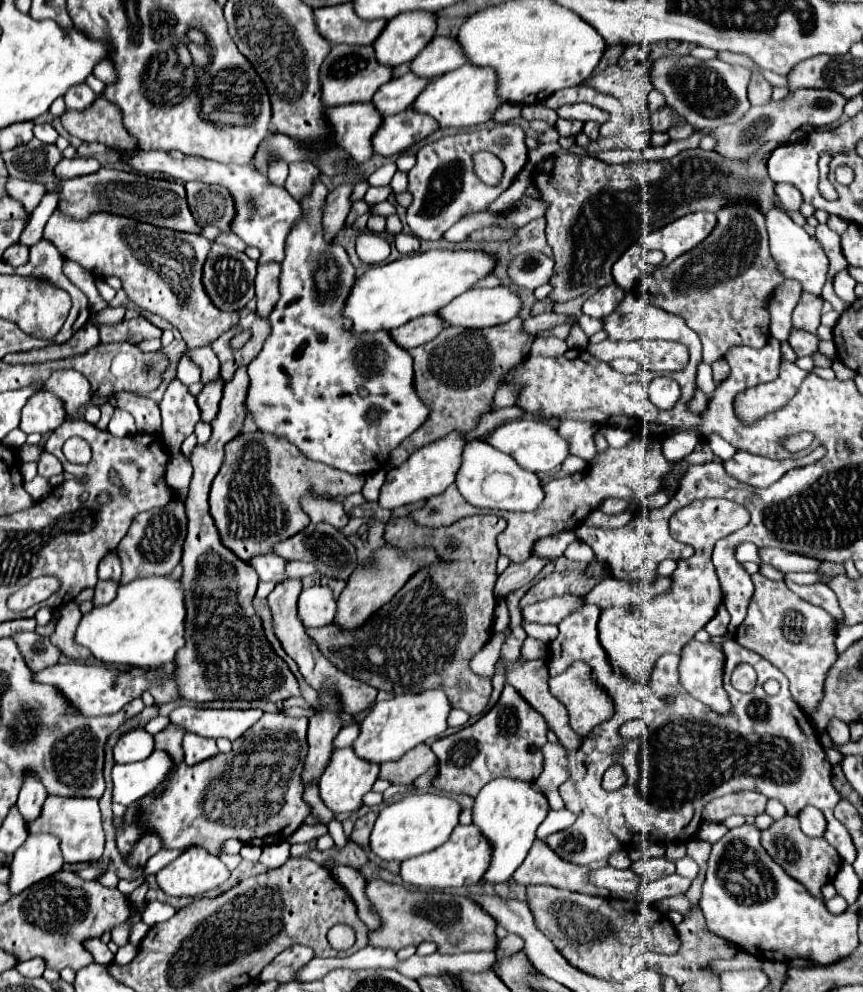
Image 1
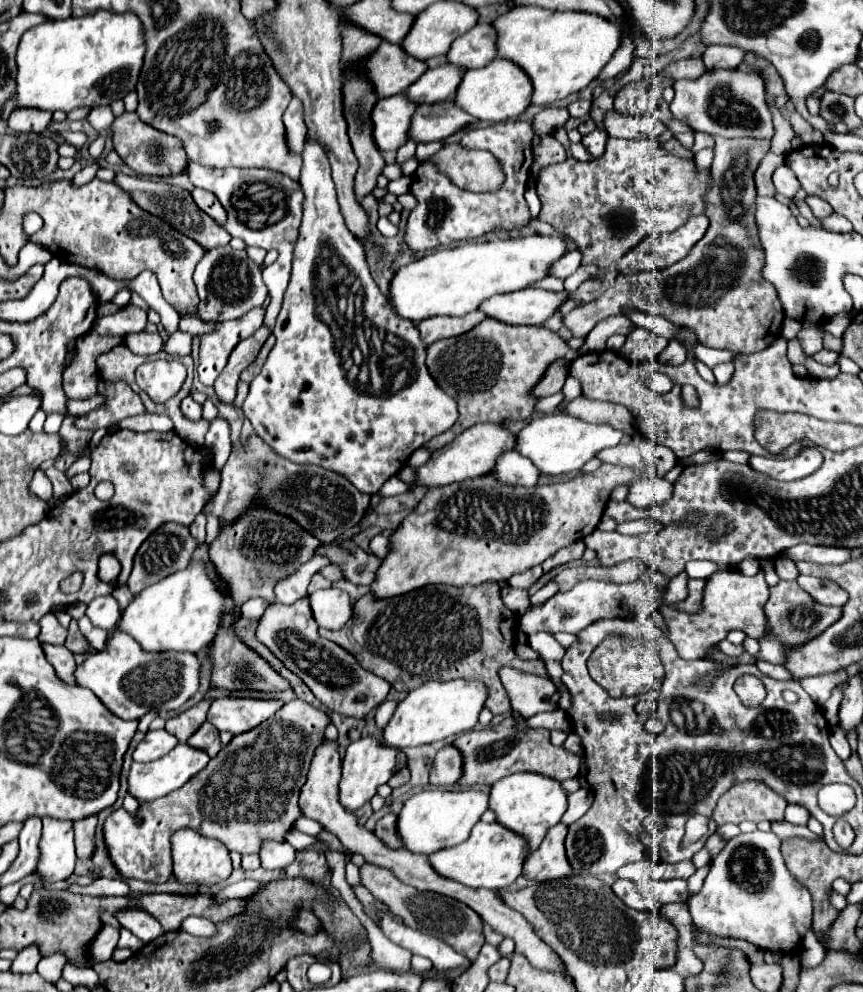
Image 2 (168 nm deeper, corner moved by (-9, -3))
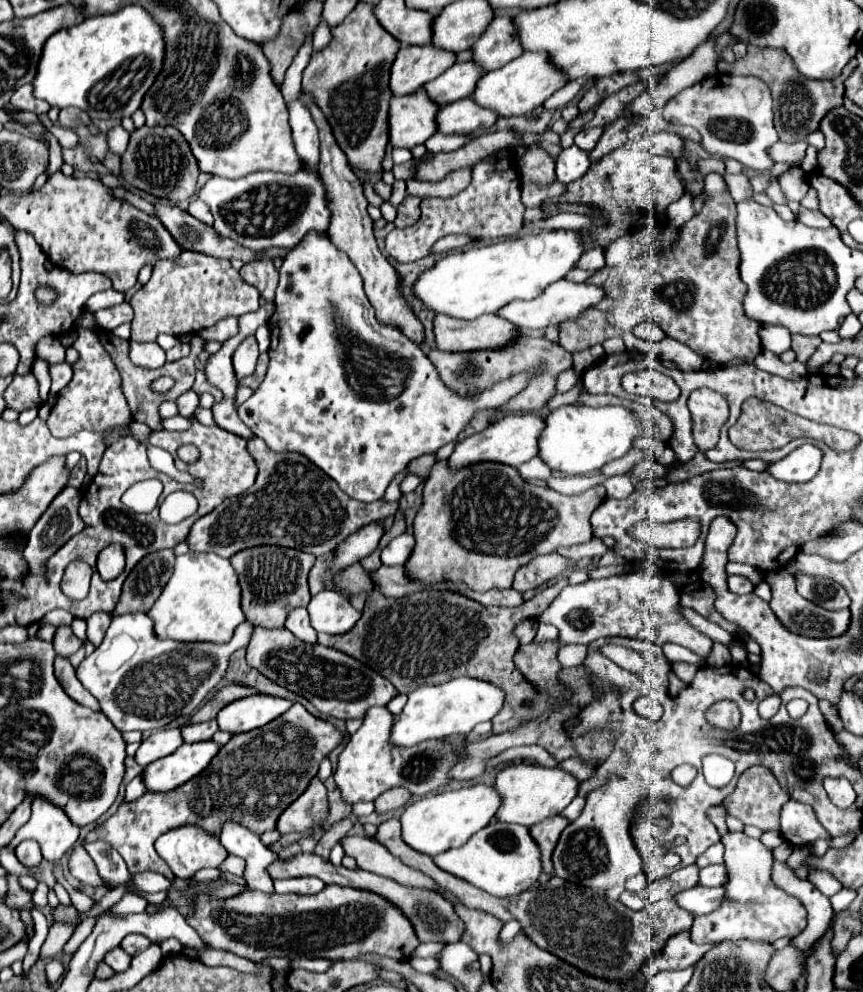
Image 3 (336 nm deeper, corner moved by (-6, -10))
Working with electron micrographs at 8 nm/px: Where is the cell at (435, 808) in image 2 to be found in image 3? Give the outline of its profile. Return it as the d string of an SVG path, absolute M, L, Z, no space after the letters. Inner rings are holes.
M483 783L423 797L423 799L407 805L401 815L403 841L409 847L413 847L425 855L431 855L431 857L439 855L447 849L461 847L469 841L469 837L473 833L477 833L479 829L489 825L491 817L497 813L497 809L501 805L501 801L503 799L497 793L497 789L493 785L483 785Z

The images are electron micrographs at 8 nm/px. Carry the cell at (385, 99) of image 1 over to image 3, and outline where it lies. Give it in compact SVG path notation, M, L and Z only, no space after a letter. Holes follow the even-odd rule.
M473 61L455 63L443 75L429 81L423 89L439 105L453 103L453 101L459 101L463 97L471 97L475 87L477 87L477 81L483 75L485 75L485 69L477 67L477 63L473 63Z

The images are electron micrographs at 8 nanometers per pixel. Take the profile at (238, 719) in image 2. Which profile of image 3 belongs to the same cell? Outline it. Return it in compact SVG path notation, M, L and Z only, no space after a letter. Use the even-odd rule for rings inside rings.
M251 695L237 699L223 707L217 715L217 723L221 731L229 733L245 733L249 729L257 729L267 725L269 721L283 715L293 705L291 699L281 699L275 695Z

